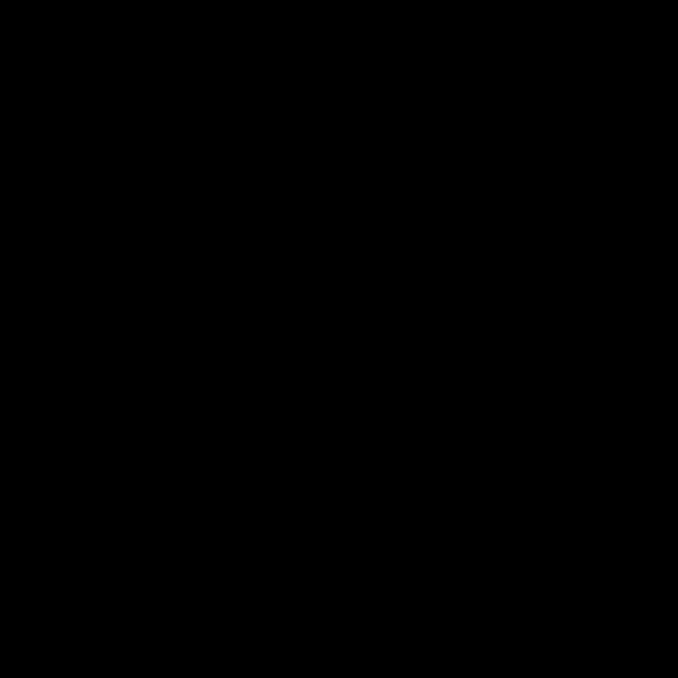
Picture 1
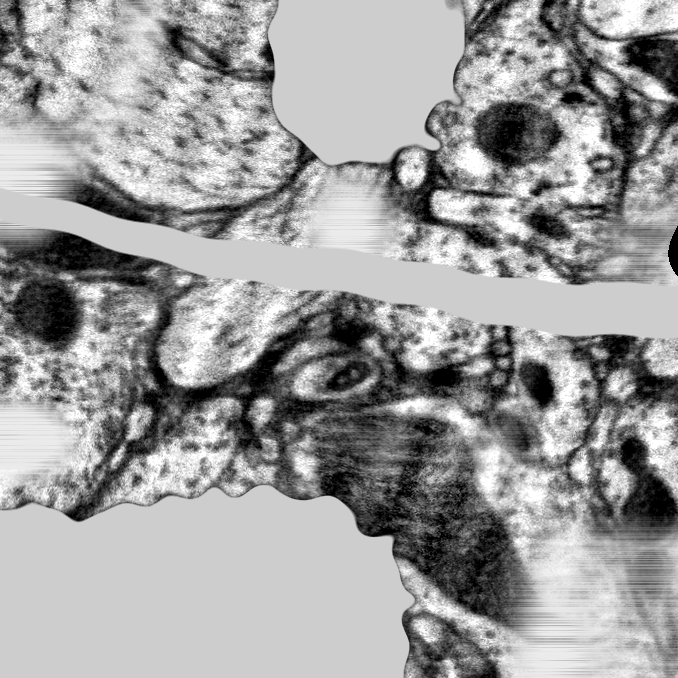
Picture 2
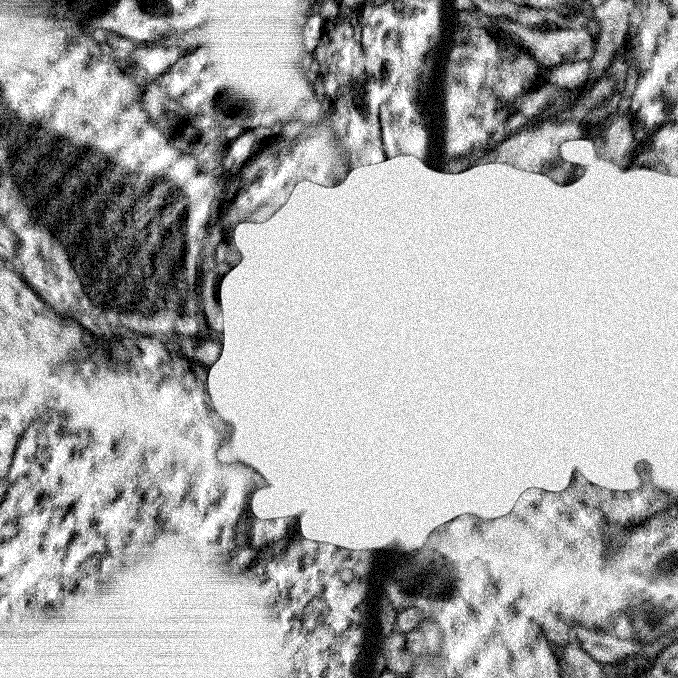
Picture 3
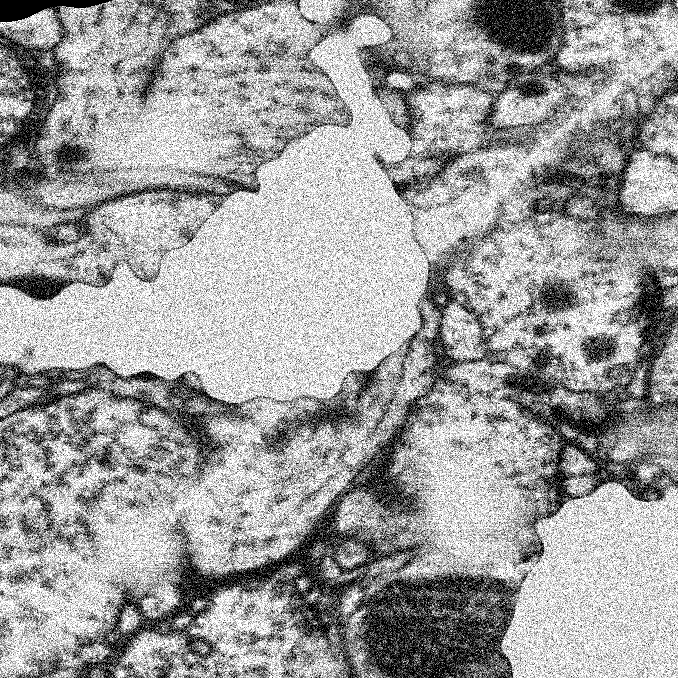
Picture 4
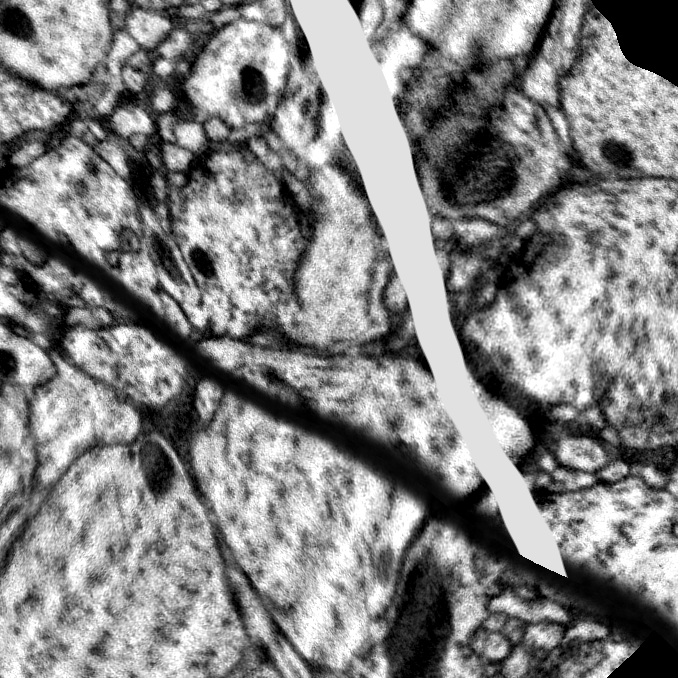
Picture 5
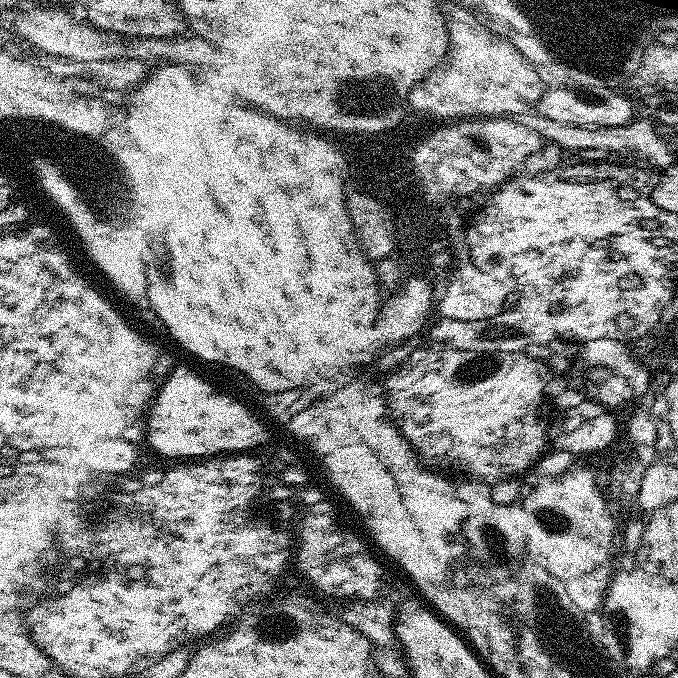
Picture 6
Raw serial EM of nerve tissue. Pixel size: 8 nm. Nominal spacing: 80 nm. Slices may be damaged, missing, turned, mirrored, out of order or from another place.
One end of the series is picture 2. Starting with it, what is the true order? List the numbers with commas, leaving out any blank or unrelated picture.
2, 3, 4, 5, 6

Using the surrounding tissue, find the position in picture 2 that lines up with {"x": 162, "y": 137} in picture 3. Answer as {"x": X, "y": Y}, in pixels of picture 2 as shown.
{"x": 511, "y": 459}

